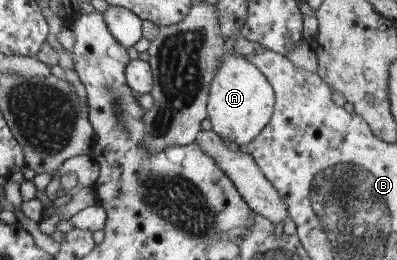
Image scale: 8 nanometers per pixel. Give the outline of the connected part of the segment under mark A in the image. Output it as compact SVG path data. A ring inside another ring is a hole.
M233 49L225 51L225 57L217 67L215 79L212 81L208 99L208 119L212 129L224 140L229 139L245 150L269 125L275 111L277 97L265 73L255 63L251 63L247 56L231 50Z

